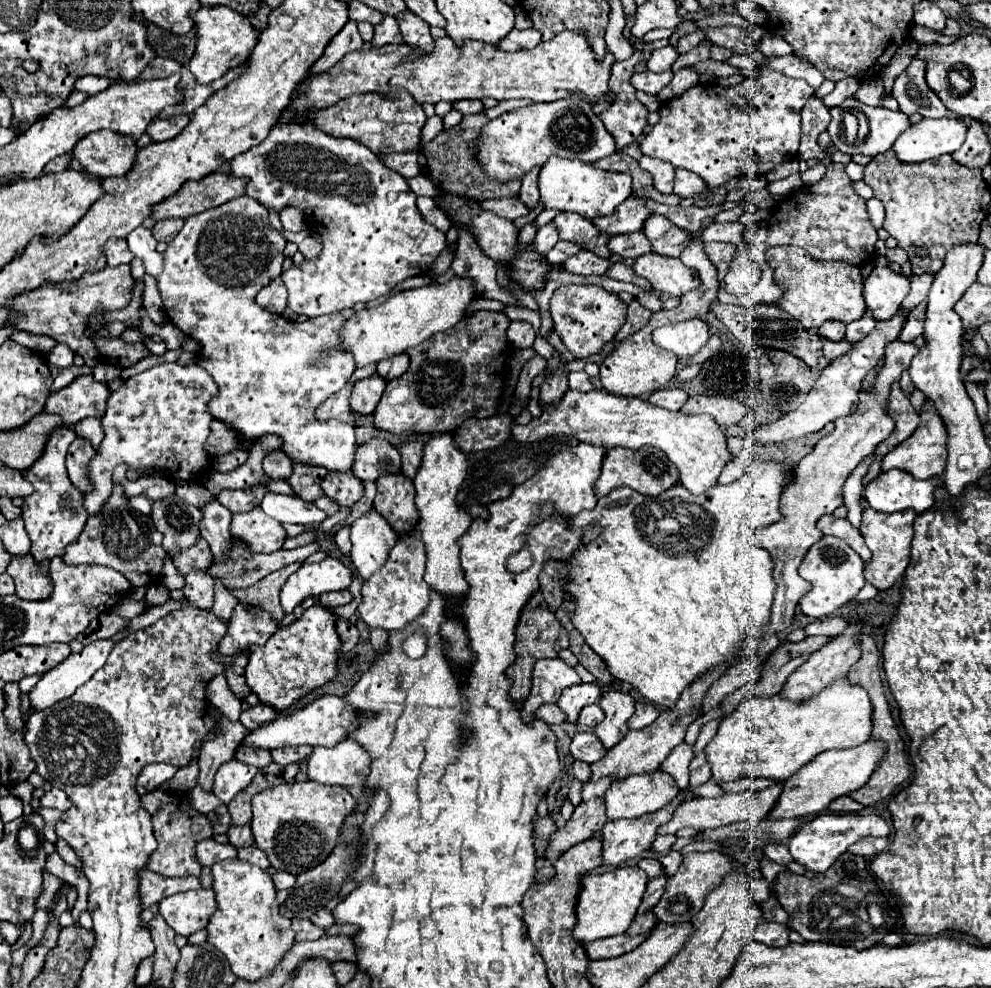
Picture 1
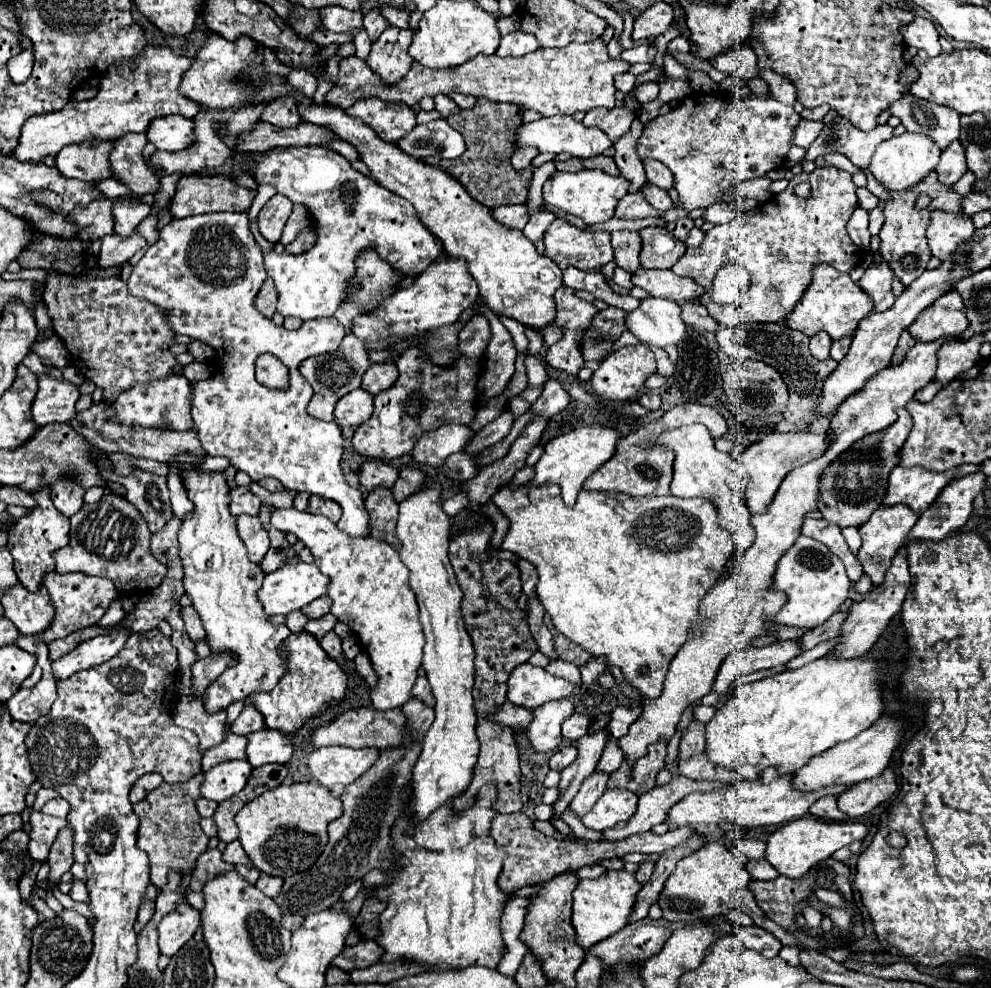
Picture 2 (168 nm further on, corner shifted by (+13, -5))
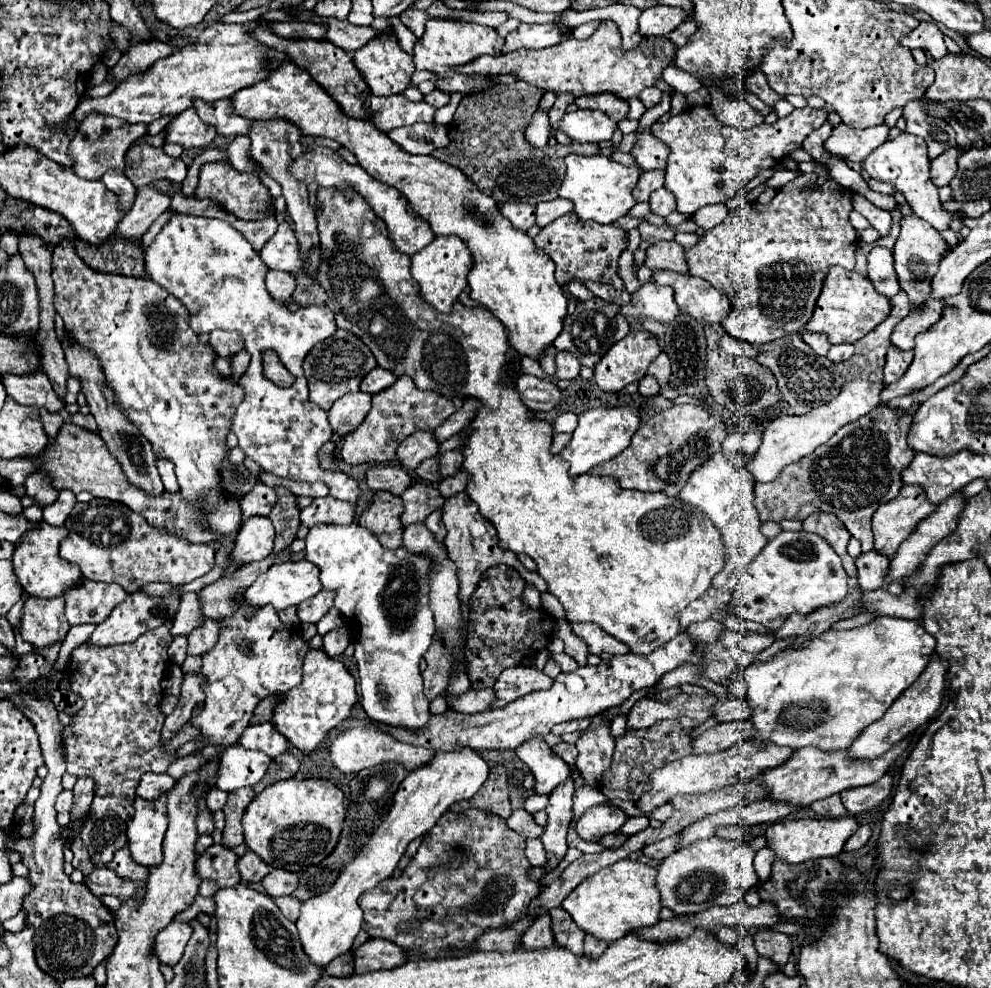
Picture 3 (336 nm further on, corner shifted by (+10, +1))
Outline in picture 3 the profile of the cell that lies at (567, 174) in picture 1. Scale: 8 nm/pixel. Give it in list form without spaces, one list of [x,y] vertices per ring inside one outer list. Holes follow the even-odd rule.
[[[569,155],[565,157],[567,175],[559,189],[559,197],[573,201],[575,213],[581,221],[595,221],[601,225],[609,225],[619,217],[627,215],[629,209],[637,203],[631,195],[637,179],[641,175],[639,167],[625,167],[615,163],[605,155]]]

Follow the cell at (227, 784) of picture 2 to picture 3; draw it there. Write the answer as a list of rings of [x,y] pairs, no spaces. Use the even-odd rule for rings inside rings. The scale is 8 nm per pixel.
[[[241,745],[229,747],[219,763],[219,777],[215,787],[221,791],[235,791],[239,787],[253,787],[265,775],[271,759],[261,751],[249,751]]]

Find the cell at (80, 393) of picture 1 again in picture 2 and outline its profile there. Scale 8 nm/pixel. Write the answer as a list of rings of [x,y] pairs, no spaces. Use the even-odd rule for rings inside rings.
[[[38,375],[38,393],[32,403],[36,425],[68,423],[76,417],[76,401],[80,391],[70,381],[60,381],[48,375]]]

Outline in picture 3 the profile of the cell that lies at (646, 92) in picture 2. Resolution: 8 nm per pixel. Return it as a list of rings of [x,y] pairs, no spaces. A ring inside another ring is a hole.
[[[643,89],[641,95],[639,95],[639,99],[641,99],[641,103],[647,109],[651,109],[651,107],[655,107],[661,101],[661,91],[659,89]]]

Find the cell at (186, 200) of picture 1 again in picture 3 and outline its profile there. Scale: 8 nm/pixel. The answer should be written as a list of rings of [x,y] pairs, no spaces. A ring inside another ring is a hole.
[[[205,163],[199,173],[199,185],[195,191],[197,199],[211,199],[217,205],[221,205],[227,213],[233,213],[239,219],[249,219],[249,221],[261,221],[265,217],[275,215],[275,205],[273,199],[267,191],[267,187],[259,181],[257,175],[253,173],[241,173],[233,169],[229,163]],[[269,209],[269,211],[267,211]]]

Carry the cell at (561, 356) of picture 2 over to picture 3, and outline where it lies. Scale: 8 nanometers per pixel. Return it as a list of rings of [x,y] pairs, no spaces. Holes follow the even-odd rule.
[[[557,353],[555,359],[555,375],[557,379],[575,379],[581,371],[581,363],[571,353]]]

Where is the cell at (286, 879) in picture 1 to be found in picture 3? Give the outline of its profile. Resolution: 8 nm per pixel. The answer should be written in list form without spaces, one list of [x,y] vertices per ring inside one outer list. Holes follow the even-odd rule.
[[[273,869],[265,881],[263,881],[263,887],[267,889],[267,893],[271,897],[281,897],[281,895],[291,895],[297,885],[299,885],[299,873],[289,873],[289,871],[283,871],[283,869]]]

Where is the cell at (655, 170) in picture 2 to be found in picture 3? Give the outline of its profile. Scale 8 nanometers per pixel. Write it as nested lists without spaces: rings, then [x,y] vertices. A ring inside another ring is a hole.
[[[663,95],[661,103],[655,105],[653,109],[647,109],[645,115],[639,119],[639,127],[637,127],[637,141],[631,149],[631,155],[635,157],[635,161],[639,163],[639,167],[643,171],[651,171],[651,169],[665,169],[667,167],[667,155],[669,155],[669,147],[659,141],[657,137],[651,135],[651,125],[669,111],[671,107],[671,97]]]

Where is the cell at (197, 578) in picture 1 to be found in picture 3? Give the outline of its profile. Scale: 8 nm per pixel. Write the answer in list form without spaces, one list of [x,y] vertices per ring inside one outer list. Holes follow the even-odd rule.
[[[205,621],[205,625],[201,625],[201,629],[195,629],[189,637],[189,647],[187,647],[187,655],[205,655],[209,649],[213,649],[213,645],[219,639],[219,625],[213,625],[213,621]]]

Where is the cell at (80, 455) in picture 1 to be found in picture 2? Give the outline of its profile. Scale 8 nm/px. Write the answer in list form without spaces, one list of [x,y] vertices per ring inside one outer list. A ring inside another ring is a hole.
[[[58,477],[56,483],[52,483],[52,501],[58,511],[72,517],[82,505],[84,505],[84,493],[86,489],[74,479],[74,477]]]

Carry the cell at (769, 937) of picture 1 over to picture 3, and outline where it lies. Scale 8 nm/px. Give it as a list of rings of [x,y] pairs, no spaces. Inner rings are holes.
[[[759,931],[755,935],[755,947],[761,957],[771,959],[779,967],[785,967],[789,955],[791,955],[789,937],[783,933],[775,933],[775,931]]]

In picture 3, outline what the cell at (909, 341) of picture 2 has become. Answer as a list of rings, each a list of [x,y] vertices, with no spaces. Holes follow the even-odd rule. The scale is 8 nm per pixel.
[[[889,347],[887,365],[885,365],[885,383],[899,381],[913,361],[913,351],[899,351]]]

